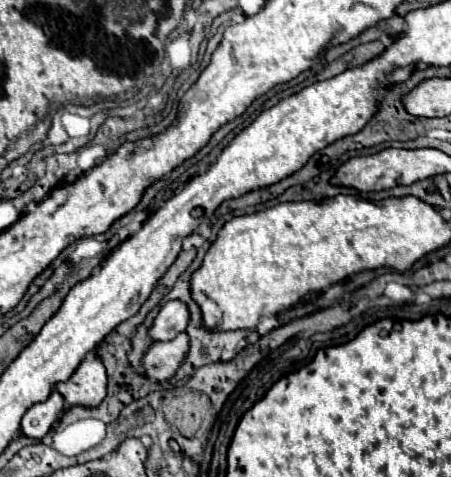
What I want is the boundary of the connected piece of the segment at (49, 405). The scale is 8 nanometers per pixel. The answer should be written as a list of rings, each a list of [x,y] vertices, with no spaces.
[[[52,392],[46,402],[38,402],[26,410],[22,416],[22,434],[28,438],[44,438],[52,424],[58,420],[58,416],[64,410],[64,396],[60,392]]]

